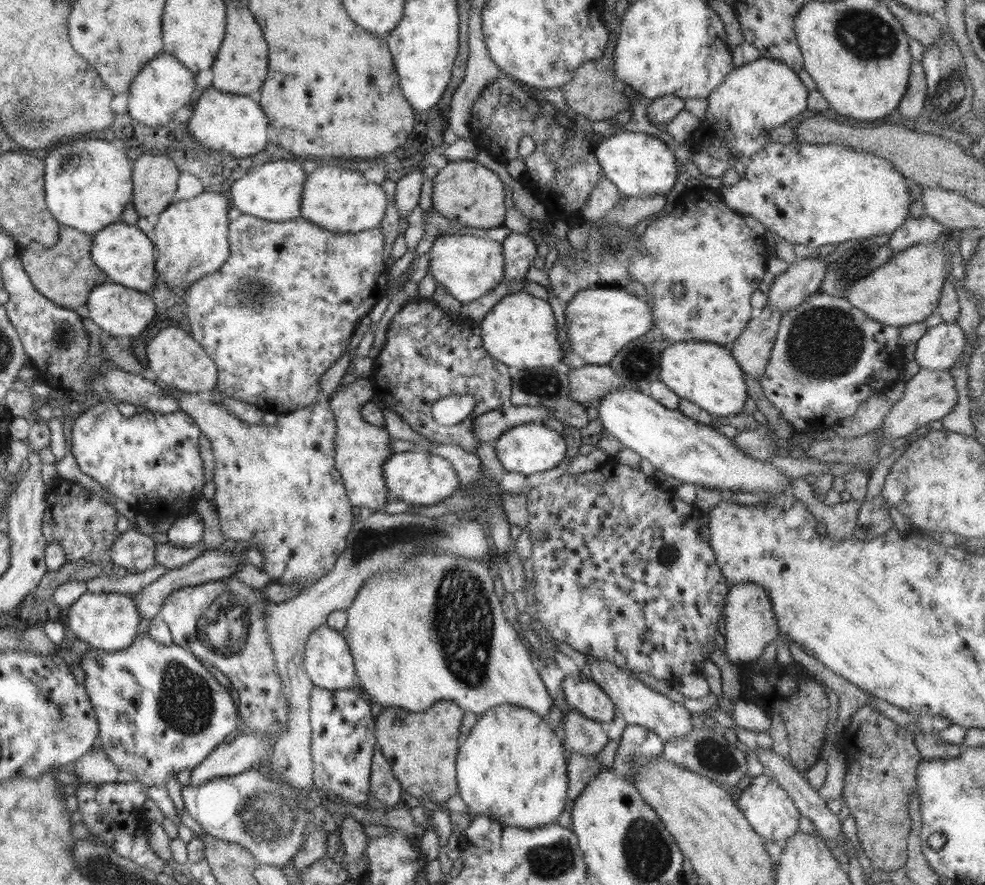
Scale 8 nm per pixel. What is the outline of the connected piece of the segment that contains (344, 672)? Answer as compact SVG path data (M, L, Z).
M327 625L316 628L305 641L303 663L313 686L324 690L346 690L357 685L356 667L348 643L336 630Z

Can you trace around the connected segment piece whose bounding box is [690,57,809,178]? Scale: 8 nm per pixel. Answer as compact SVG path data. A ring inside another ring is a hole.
M758 58L735 67L724 82L708 96L708 110L700 121L698 133L690 138L694 150L692 161L698 170L710 178L718 178L738 160L762 151L768 145L766 132L789 122L808 109L809 92L798 73L784 63L770 58Z

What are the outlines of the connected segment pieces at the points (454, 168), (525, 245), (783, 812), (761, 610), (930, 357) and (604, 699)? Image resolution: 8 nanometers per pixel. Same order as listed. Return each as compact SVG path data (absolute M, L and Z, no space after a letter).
M474 160L449 161L433 178L432 205L444 219L474 228L502 226L506 216L504 183L490 168Z
M510 233L501 243L504 257L504 284L523 280L530 265L537 260L536 245L527 234Z
M767 774L751 778L751 783L739 794L735 794L735 805L747 818L750 827L756 835L769 844L772 841L786 842L791 836L796 835L800 830L800 816L798 808L790 795Z
M754 583L732 585L728 592L724 616L726 617L726 651L729 661L742 664L758 659L770 642L779 639L778 623L768 593Z
M956 322L928 327L916 342L914 359L921 368L949 371L964 353L966 337Z
M567 675L562 690L569 707L575 708L596 722L611 722L616 714L614 703L598 687L598 684L586 675L578 677Z

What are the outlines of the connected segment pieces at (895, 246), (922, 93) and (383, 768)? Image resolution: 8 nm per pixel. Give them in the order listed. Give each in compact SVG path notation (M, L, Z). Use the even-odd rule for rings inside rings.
M925 215L922 218L908 218L904 226L894 231L885 242L890 247L893 254L902 252L905 247L934 242L941 238L941 234L946 230L942 224Z
M917 60L911 62L910 80L908 90L904 94L904 98L900 100L900 114L904 118L916 118L922 112L924 104L926 104L926 94L928 94L928 86L926 85L926 74L922 63Z
M376 745L373 750L371 764L370 794L376 802L382 802L384 806L400 806L402 787L398 781L394 781L393 772L388 760L379 751Z

